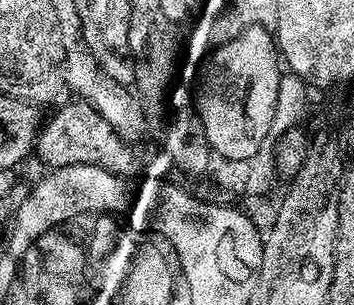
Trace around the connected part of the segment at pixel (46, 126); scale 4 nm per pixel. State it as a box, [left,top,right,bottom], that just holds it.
[33,98,173,181]

